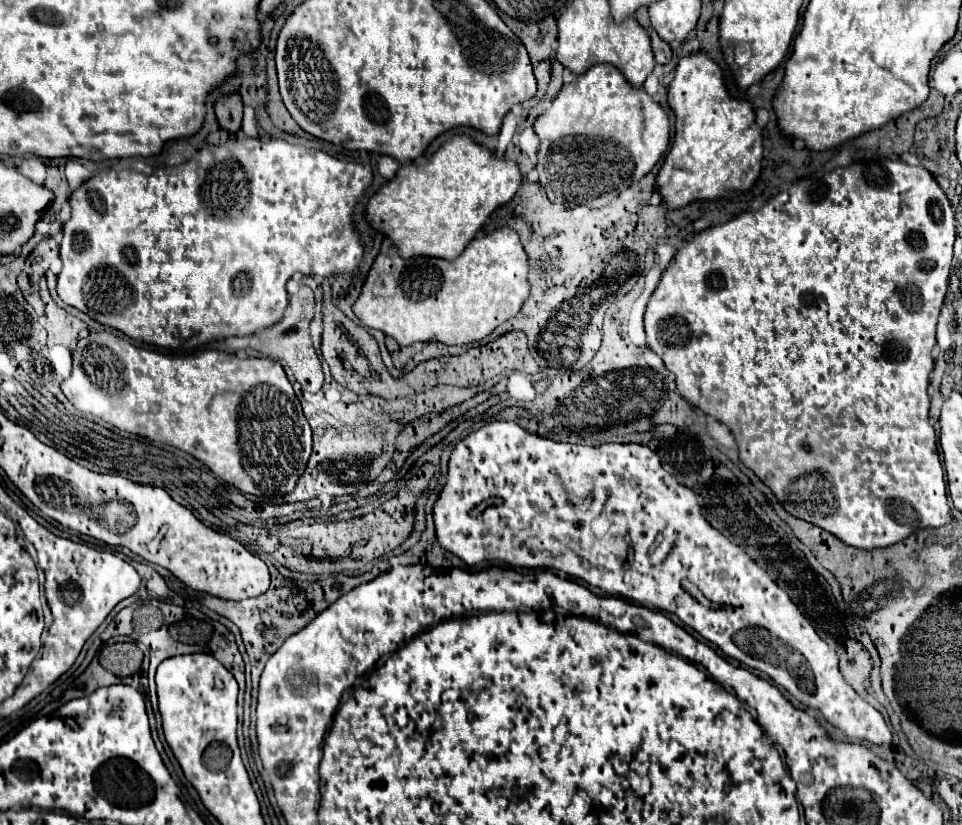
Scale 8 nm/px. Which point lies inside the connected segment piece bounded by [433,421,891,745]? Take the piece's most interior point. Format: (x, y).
(511, 497)

